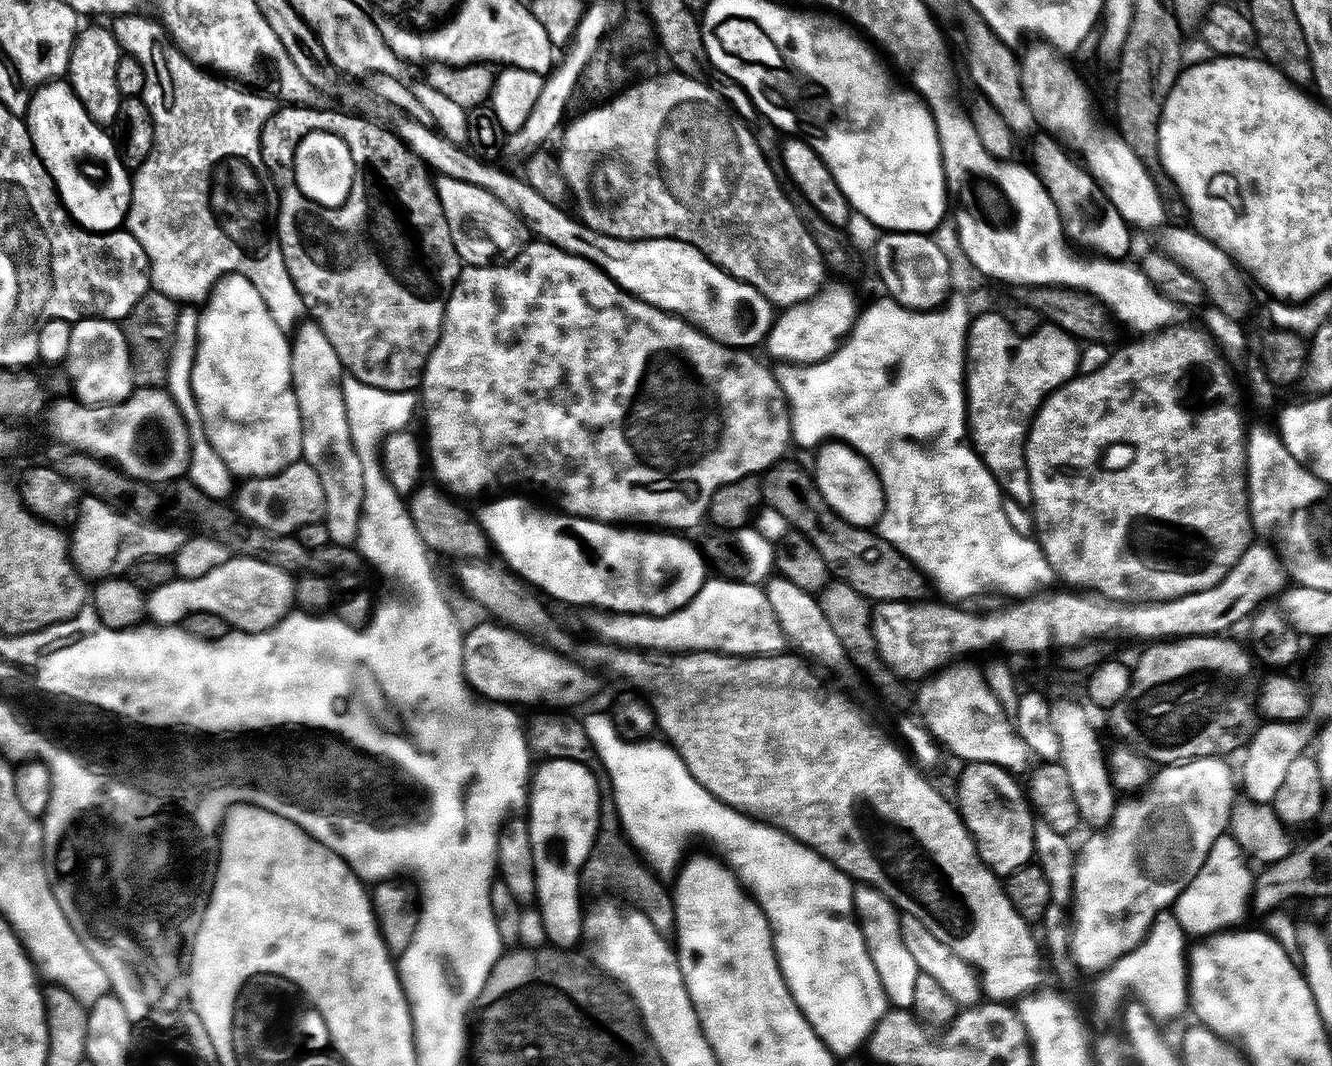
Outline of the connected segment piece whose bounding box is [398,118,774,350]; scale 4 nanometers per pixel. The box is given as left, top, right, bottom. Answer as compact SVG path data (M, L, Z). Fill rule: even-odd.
M406 118L402 120L400 128L398 127L400 139L408 145L408 149L414 153L417 161L427 164L437 177L454 178L458 182L466 182L470 186L478 186L482 190L494 194L494 198L498 198L498 202L502 202L502 206L509 208L515 216L519 216L528 225L533 237L539 238L543 243L552 244L564 252L569 252L571 256L590 261L594 266L601 268L622 291L637 296L650 306L661 308L664 312L671 312L673 316L687 320L692 327L700 329L711 340L716 340L727 348L739 346L744 350L752 350L755 349L755 344L763 345L767 341L768 333L771 332L774 323L773 304L758 290L754 290L754 286L741 284L729 272L719 268L711 258L698 251L693 244L687 244L681 240L615 240L609 236L601 236L593 228L587 228L579 219L571 220L563 207L551 204L542 198L542 195L538 194L538 191L534 190L534 186L528 184L526 179L519 175L518 177L511 176L510 173L496 168L500 166L495 163L481 160L479 156L473 156L467 147L460 147L454 142L448 141L435 127L421 125ZM740 286L744 289L742 318L740 316L740 296L736 296L736 289Z

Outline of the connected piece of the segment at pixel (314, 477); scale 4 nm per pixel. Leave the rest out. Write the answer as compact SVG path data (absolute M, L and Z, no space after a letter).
M305 462L291 464L286 470L282 470L276 476L268 476L264 480L255 481L254 486L248 486L244 492L244 505L241 506L240 512L247 523L268 532L272 536L291 536L295 537L296 532L303 528L308 528L311 524L316 524L325 519L329 509L329 495L324 494L324 484L320 481L320 476Z

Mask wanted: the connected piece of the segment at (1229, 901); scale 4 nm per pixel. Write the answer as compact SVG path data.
M1221 834L1209 847L1209 856L1201 872L1177 898L1174 905L1175 916L1221 916L1225 922L1244 920L1250 913L1254 891L1254 872L1248 869L1245 849L1236 837Z

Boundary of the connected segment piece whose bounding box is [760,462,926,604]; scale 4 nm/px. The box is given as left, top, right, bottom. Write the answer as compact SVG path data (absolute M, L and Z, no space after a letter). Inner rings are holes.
M781 462L763 473L760 480L760 495L767 507L773 508L788 523L789 529L799 532L813 544L814 550L821 555L830 569L831 575L841 584L848 584L857 594L876 604L907 604L925 599L924 584L926 577L919 568L905 558L890 542L886 542L875 531L867 528L855 528L847 524L834 509L822 498L816 481L808 476L796 464Z

